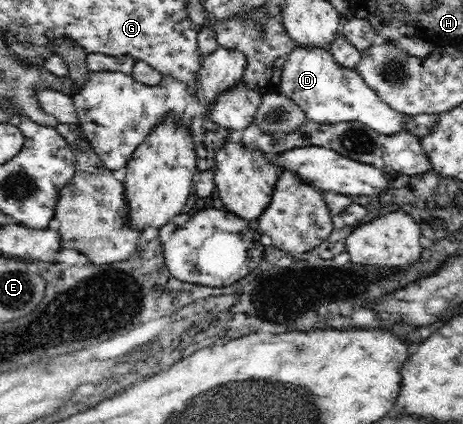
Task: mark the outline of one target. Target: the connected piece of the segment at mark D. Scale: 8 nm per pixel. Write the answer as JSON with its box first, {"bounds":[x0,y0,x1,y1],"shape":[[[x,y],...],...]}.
{"bounds":[275,46,407,135],"shape":[[[295,46],[284,62],[280,82],[275,89],[298,104],[308,121],[318,124],[336,124],[358,121],[384,135],[407,131],[407,115],[395,111],[363,80],[355,69],[344,68],[327,48]]]}

